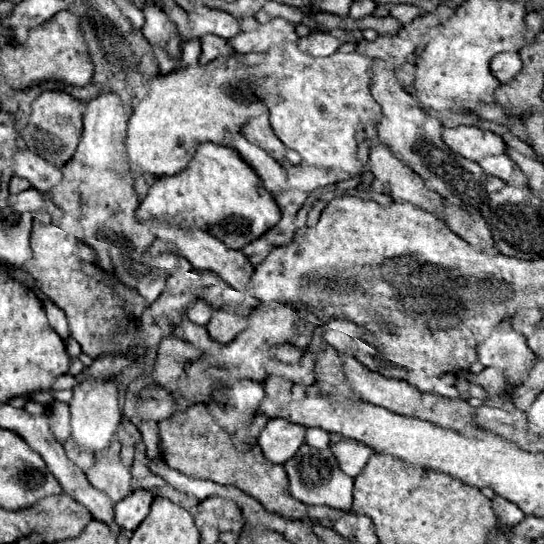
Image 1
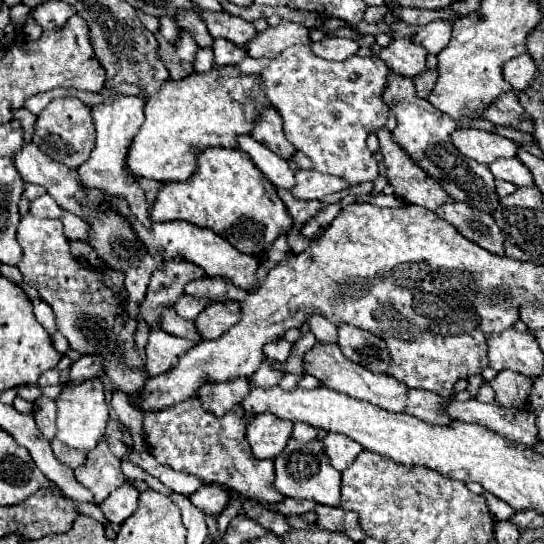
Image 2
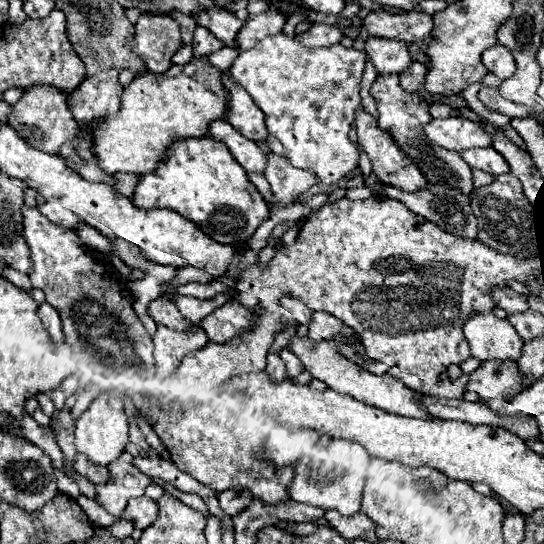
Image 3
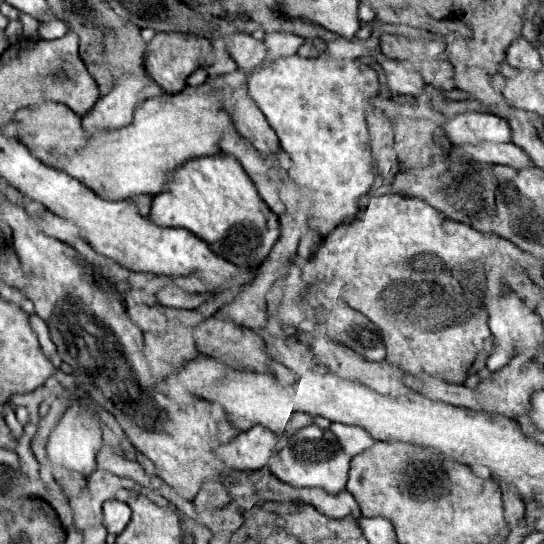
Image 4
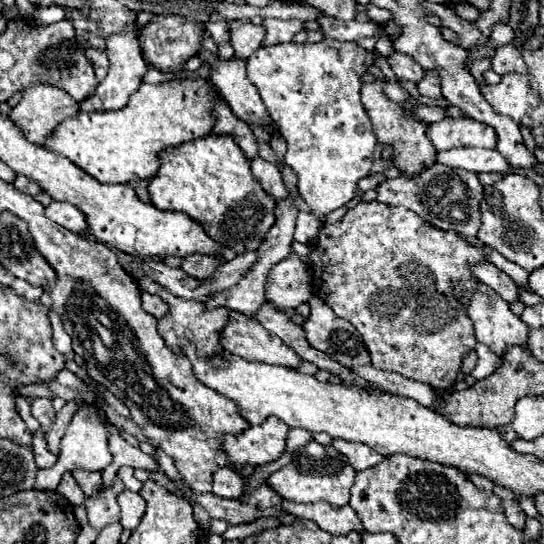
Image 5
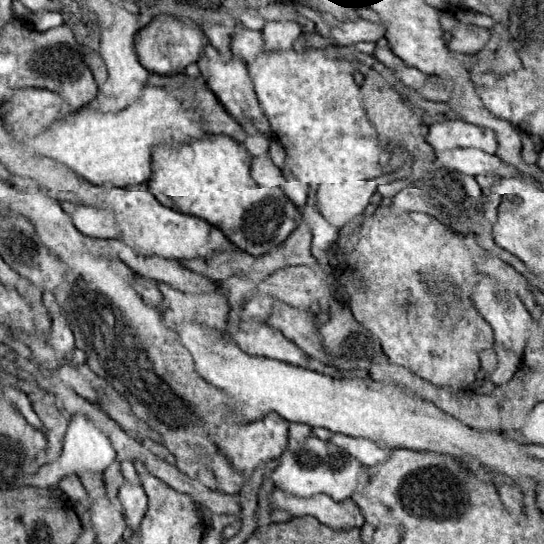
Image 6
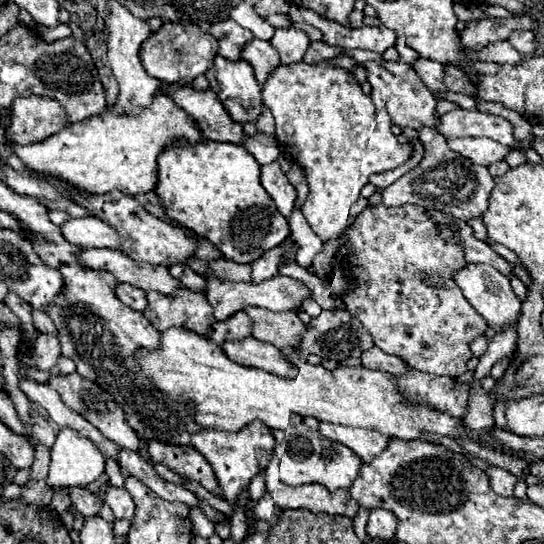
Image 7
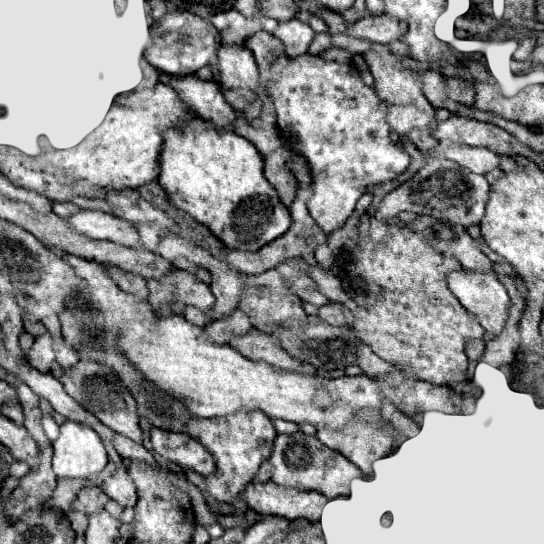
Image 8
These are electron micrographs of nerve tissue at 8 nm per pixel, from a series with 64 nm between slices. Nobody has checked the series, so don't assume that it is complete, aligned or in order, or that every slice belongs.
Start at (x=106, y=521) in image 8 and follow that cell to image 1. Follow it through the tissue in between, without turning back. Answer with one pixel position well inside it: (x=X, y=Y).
(x=109, y=475)

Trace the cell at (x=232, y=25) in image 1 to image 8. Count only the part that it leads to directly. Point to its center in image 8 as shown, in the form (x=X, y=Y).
(x=268, y=50)

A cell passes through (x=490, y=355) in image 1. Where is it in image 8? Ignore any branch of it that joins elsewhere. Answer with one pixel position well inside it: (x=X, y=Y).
(x=479, y=290)

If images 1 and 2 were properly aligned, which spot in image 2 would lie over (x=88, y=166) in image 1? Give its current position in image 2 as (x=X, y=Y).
(x=101, y=171)

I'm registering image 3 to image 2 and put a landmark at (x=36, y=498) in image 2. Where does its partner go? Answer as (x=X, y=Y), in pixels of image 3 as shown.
(x=56, y=506)

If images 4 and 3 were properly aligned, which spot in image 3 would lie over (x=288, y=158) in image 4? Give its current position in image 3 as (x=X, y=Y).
(x=274, y=138)

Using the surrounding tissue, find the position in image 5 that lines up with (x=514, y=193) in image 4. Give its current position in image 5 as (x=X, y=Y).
(x=499, y=201)

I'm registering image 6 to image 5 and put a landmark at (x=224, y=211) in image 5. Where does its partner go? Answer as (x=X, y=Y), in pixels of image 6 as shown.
(x=243, y=215)

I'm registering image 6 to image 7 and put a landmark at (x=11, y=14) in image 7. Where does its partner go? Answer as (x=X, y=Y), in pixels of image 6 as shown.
(x=3, y=5)

